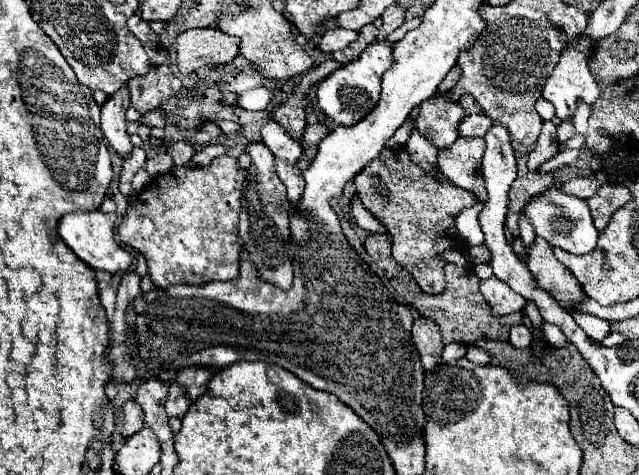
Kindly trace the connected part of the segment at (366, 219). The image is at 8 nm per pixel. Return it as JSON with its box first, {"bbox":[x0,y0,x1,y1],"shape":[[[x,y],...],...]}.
{"bbox":[350,196,384,234],"shape":[[[352,196],[352,204],[350,204],[350,212],[356,220],[356,224],[366,230],[366,232],[372,232],[372,234],[382,234],[384,232],[384,226],[380,222],[376,222],[376,218],[372,218],[372,214],[368,214],[368,210],[364,210],[362,202],[358,196]]]}

